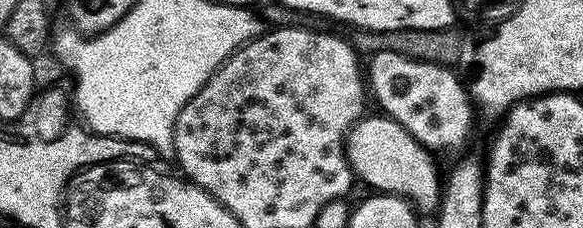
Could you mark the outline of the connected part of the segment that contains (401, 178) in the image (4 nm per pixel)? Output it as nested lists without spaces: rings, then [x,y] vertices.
[[[362,117],[361,121],[356,122],[345,139],[345,155],[349,158],[349,167],[353,169],[354,175],[360,181],[362,178],[367,185],[373,186],[369,188],[374,191],[398,194],[412,202],[418,211],[436,211],[443,193],[443,178],[442,175],[437,175],[437,166],[433,163],[434,155],[394,118],[369,117]]]

